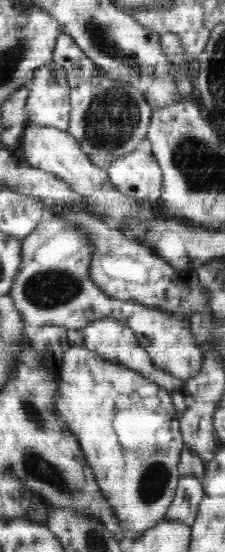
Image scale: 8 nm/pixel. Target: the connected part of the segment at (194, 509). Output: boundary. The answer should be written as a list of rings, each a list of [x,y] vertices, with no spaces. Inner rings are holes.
[[[181,475],[172,504],[168,507],[164,518],[192,526],[198,514],[204,490],[202,480],[192,475]]]

